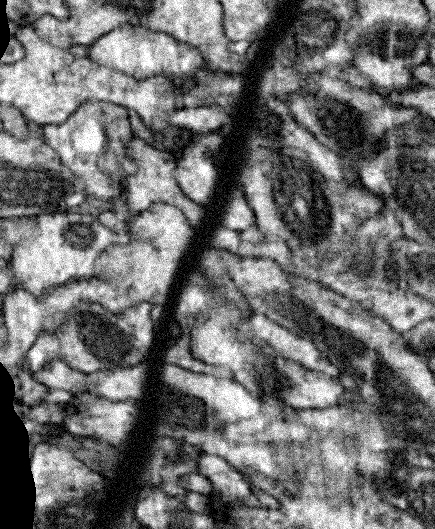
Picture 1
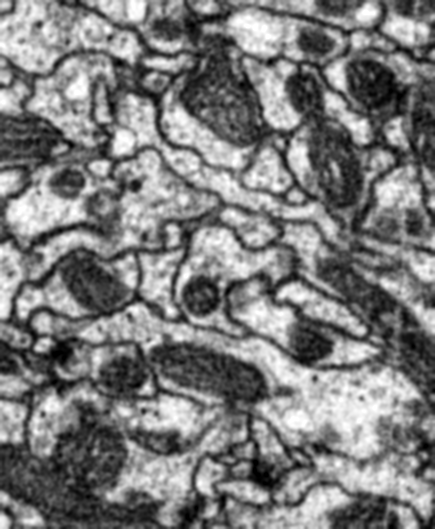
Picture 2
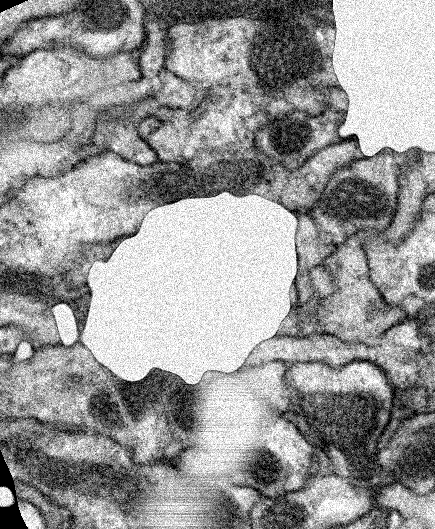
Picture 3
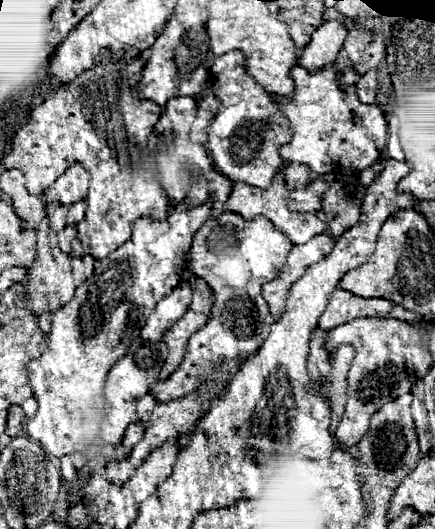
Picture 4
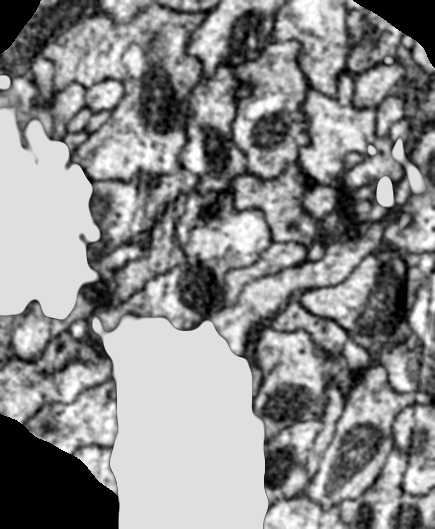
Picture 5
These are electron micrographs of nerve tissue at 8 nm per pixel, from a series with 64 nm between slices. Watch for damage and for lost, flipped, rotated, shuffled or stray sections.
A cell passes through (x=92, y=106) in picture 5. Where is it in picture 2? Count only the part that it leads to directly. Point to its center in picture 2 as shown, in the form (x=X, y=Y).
(x=210, y=473)

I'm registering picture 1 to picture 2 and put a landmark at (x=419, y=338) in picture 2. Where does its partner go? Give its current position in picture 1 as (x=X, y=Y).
(x=394, y=384)

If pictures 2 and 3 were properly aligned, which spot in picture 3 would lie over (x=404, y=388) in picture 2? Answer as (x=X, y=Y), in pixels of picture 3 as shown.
(x=37, y=260)

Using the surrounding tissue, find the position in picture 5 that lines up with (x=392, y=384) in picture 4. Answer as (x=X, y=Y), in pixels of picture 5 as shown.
(x=309, y=409)

